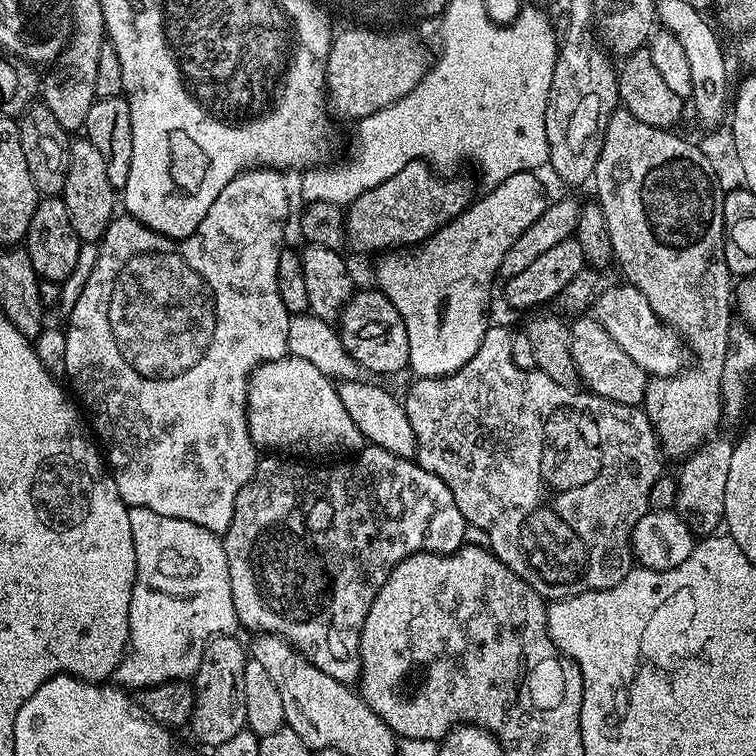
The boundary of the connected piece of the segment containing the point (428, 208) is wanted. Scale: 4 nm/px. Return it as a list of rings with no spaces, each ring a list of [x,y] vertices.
[[[419,159],[402,166],[402,170],[394,174],[394,178],[386,178],[386,182],[354,198],[351,204],[347,205],[344,214],[344,239],[347,247],[352,247],[356,252],[374,252],[378,248],[390,250],[395,246],[415,246],[433,236],[439,228],[459,216],[470,203],[467,186],[460,180],[447,180],[444,176],[447,175],[441,174],[431,164]]]

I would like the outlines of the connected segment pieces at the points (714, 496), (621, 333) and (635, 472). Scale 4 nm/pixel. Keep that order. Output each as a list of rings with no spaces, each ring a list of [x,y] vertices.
[[[713,434],[696,451],[683,459],[678,471],[675,511],[688,523],[692,535],[703,538],[713,535],[721,527],[726,502],[726,477],[730,474],[730,454],[733,441],[721,434]]]
[[[627,282],[621,283],[621,285],[621,288],[616,288],[617,286],[605,287],[597,295],[594,301],[596,320],[614,338],[614,342],[618,342],[618,346],[622,346],[622,350],[626,350],[626,354],[630,354],[630,358],[634,358],[634,362],[638,362],[638,366],[642,366],[642,370],[648,373],[649,377],[676,375],[686,364],[686,361],[684,361],[684,352],[686,356],[684,341],[671,326],[665,324],[663,320],[658,319],[653,314],[650,310],[650,302],[646,302],[646,298],[642,298],[642,294],[637,288],[632,287]]]
[[[489,326],[484,331],[482,346],[478,346],[474,358],[466,362],[456,372],[445,376],[421,376],[413,379],[408,393],[402,396],[406,410],[406,418],[410,418],[410,430],[414,430],[416,439],[415,461],[430,474],[442,478],[454,494],[454,502],[458,502],[458,510],[462,510],[465,525],[480,528],[488,536],[487,547],[502,561],[518,578],[522,578],[545,601],[565,600],[567,596],[577,596],[583,592],[597,592],[618,586],[626,578],[626,574],[634,567],[632,554],[632,531],[638,522],[649,512],[648,499],[654,482],[665,471],[662,459],[660,440],[652,428],[648,415],[643,407],[634,404],[619,404],[601,396],[593,396],[587,390],[575,392],[568,384],[559,384],[539,370],[520,368],[511,358],[511,342],[513,333],[504,328]]]

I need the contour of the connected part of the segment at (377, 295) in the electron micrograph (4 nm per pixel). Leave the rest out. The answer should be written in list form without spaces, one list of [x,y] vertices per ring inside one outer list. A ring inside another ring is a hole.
[[[373,290],[373,292],[353,291],[352,297],[348,299],[347,304],[340,311],[338,331],[342,346],[348,351],[348,357],[360,365],[365,373],[400,372],[408,368],[410,338],[406,334],[406,322],[402,322],[402,314],[398,314],[398,310],[394,310],[394,302],[390,302],[390,298],[386,298],[383,292],[379,290]]]

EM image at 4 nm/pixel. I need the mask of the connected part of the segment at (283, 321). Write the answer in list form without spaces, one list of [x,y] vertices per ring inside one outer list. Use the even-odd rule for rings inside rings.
[[[250,168],[240,173],[239,176],[234,177],[226,186],[226,190],[222,190],[222,194],[218,194],[218,198],[214,198],[214,206],[210,206],[210,210],[206,214],[206,218],[202,218],[202,222],[194,230],[194,234],[185,236],[183,240],[171,240],[168,236],[163,236],[160,232],[155,232],[141,224],[131,214],[117,215],[109,222],[108,228],[104,232],[102,239],[99,241],[99,252],[97,254],[97,264],[94,266],[93,273],[90,274],[89,281],[86,282],[85,289],[82,290],[81,297],[78,298],[77,305],[74,306],[68,324],[66,323],[66,331],[64,337],[66,338],[66,366],[64,367],[64,376],[67,383],[72,383],[71,391],[77,392],[80,395],[79,403],[86,409],[88,407],[87,415],[90,417],[90,428],[97,432],[95,435],[108,443],[108,452],[106,448],[106,463],[114,473],[116,478],[116,485],[118,486],[118,494],[122,498],[122,502],[127,504],[129,508],[149,508],[163,516],[170,518],[182,518],[194,522],[198,526],[202,526],[206,530],[223,534],[223,532],[230,526],[230,518],[234,518],[234,498],[238,498],[238,490],[242,490],[242,486],[246,482],[252,480],[252,475],[255,474],[258,467],[258,449],[256,443],[250,438],[250,430],[248,429],[248,377],[252,375],[252,371],[260,364],[265,364],[271,360],[280,360],[283,356],[289,355],[288,339],[286,338],[286,330],[288,329],[289,312],[282,302],[282,294],[278,294],[278,258],[282,251],[280,239],[284,236],[284,223],[288,220],[288,184],[284,181],[285,173],[275,168]]]

